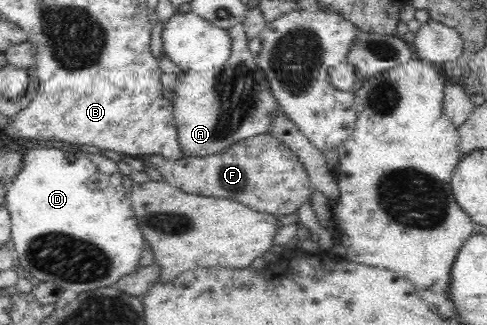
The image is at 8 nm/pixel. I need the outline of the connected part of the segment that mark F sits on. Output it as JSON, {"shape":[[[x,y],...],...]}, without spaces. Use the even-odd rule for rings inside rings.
{"shape":[[[268,134],[253,135],[230,145],[222,153],[164,159],[153,155],[146,163],[162,174],[163,181],[189,194],[233,199],[256,211],[288,215],[311,197],[314,187],[300,158],[283,142]]]}

